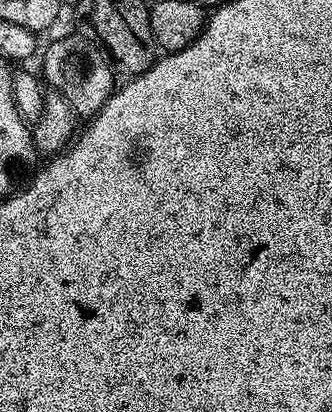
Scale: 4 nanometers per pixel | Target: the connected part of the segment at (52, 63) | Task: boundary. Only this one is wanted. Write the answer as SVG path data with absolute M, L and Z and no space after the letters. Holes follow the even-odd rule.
M71 35L58 39L56 43L43 50L44 73L43 80L47 86L62 95L66 103L70 103L73 114L80 119L91 119L100 110L114 92L112 85L113 66L107 57L80 35ZM48 80L48 81L47 81ZM84 117L84 118L83 118Z

